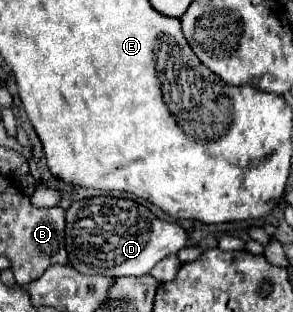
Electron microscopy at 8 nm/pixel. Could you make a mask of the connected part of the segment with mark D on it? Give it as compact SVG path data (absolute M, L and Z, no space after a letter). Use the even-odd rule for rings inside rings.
M96 196L74 200L66 210L66 250L70 264L82 274L144 276L160 260L186 248L188 234L182 226L166 222L146 206L128 198Z

